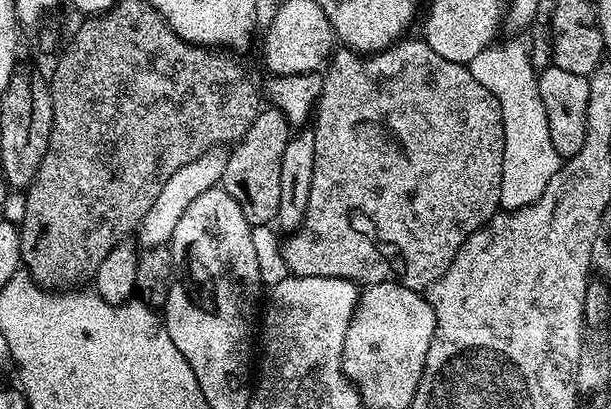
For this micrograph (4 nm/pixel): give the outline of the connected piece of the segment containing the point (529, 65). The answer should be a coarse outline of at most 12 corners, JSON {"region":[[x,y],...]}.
{"region":[[513,39],[471,62],[499,101],[501,207],[543,196],[560,170],[530,48]]}

